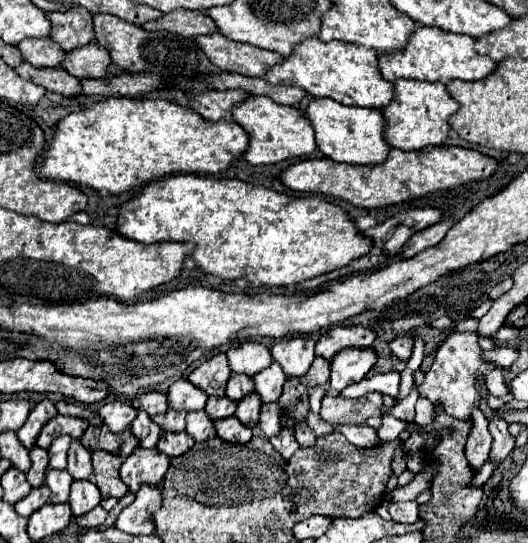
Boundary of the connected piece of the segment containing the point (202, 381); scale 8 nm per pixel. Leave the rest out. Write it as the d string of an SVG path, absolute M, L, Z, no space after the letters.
M217 354L211 360L203 362L199 368L195 368L189 374L189 382L195 384L197 388L201 388L207 396L217 396L223 398L225 396L225 384L231 376L231 370L227 366L227 356L225 354Z

